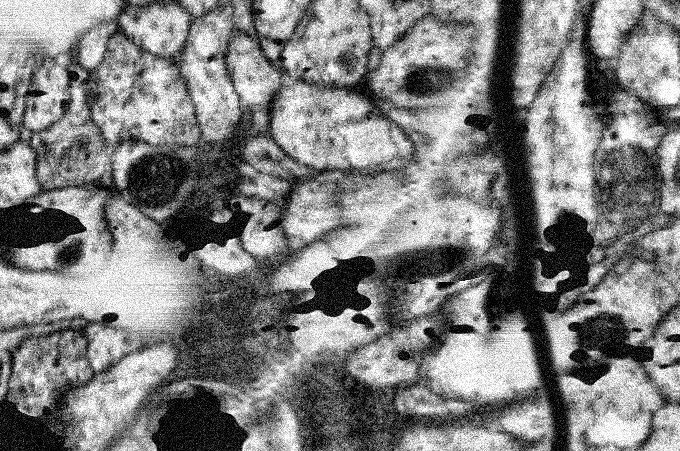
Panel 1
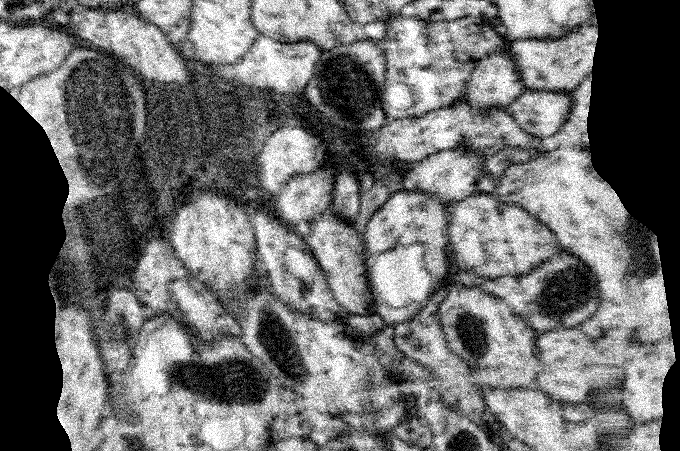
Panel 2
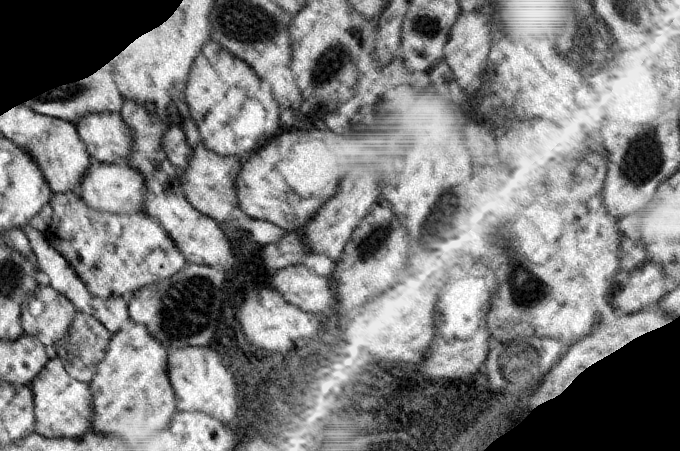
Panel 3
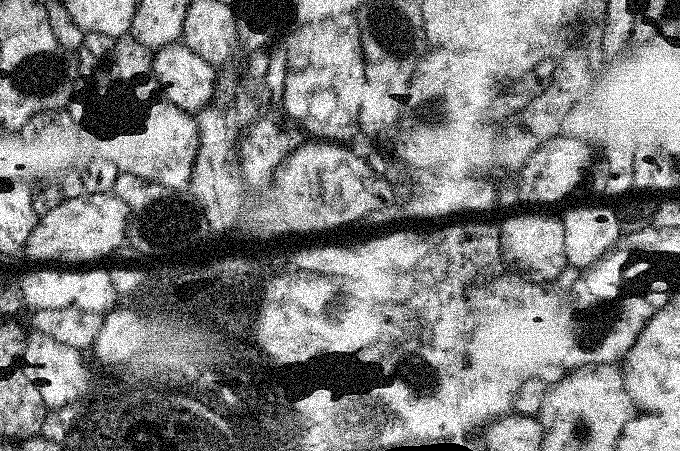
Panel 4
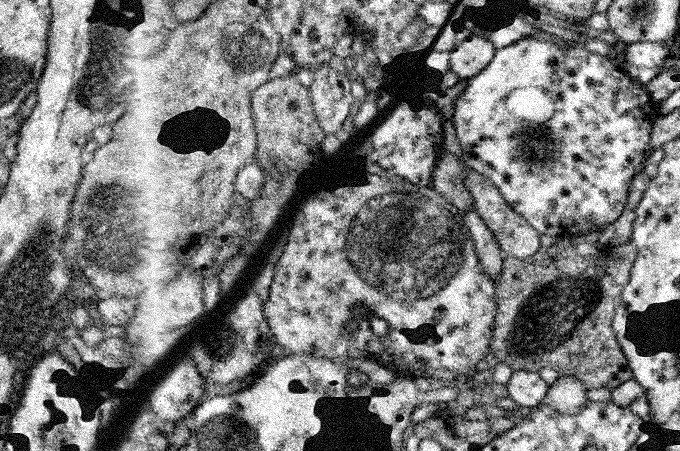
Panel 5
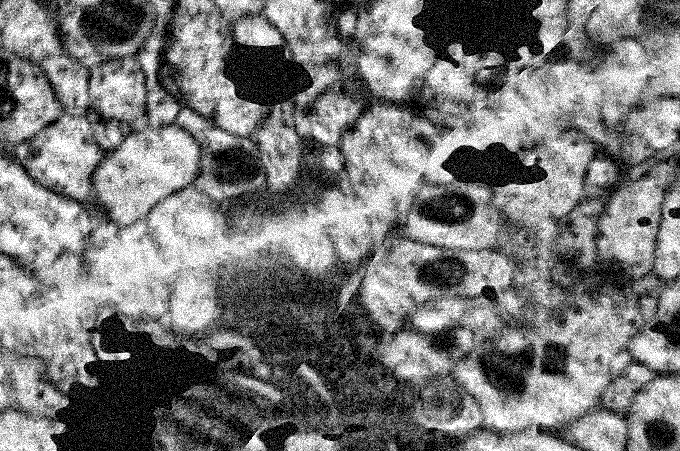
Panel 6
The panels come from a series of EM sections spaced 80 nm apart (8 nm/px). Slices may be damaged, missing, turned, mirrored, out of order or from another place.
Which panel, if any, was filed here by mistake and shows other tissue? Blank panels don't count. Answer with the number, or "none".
5

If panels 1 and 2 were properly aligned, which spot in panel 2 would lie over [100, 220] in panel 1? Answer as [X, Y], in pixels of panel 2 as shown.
[304, 25]

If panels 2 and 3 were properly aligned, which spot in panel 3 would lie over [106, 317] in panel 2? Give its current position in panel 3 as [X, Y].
[512, 379]

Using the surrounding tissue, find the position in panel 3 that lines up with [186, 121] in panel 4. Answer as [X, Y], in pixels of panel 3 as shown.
[152, 219]

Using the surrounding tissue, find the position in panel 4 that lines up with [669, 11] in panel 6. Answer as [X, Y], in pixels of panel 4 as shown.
[583, 35]

